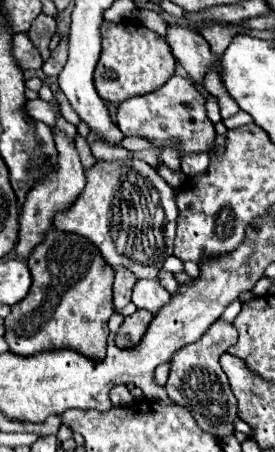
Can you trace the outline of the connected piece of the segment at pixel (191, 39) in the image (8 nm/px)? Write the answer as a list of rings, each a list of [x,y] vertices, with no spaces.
[[[168,24],[166,42],[170,44],[172,54],[188,72],[188,76],[194,82],[202,82],[204,72],[212,68],[212,58],[214,58],[208,48],[208,42],[196,30],[176,24]]]

